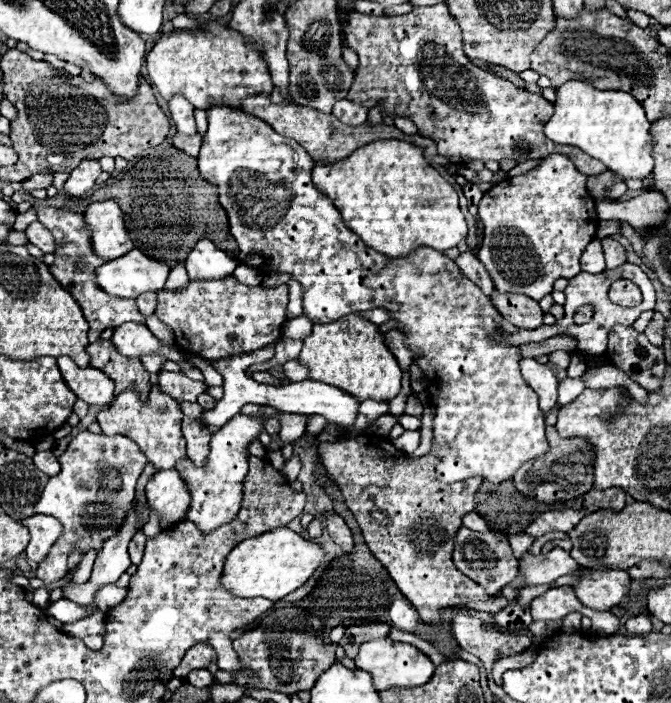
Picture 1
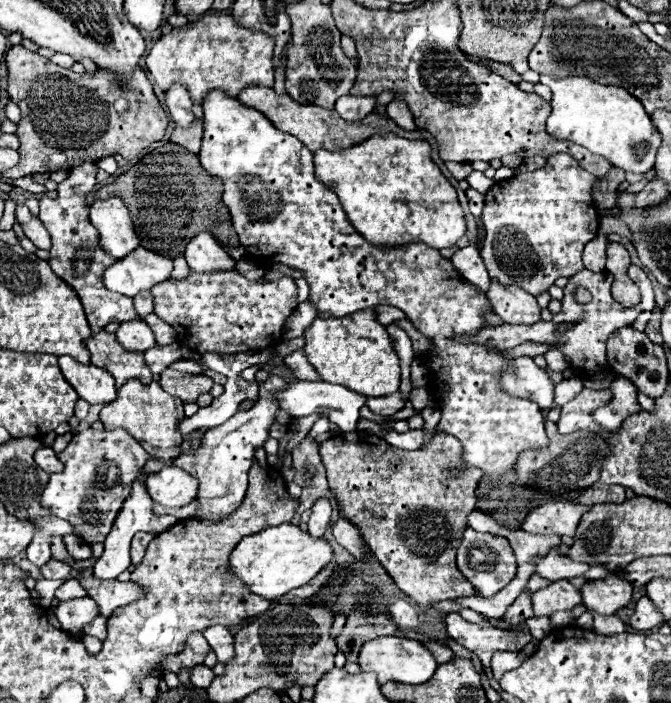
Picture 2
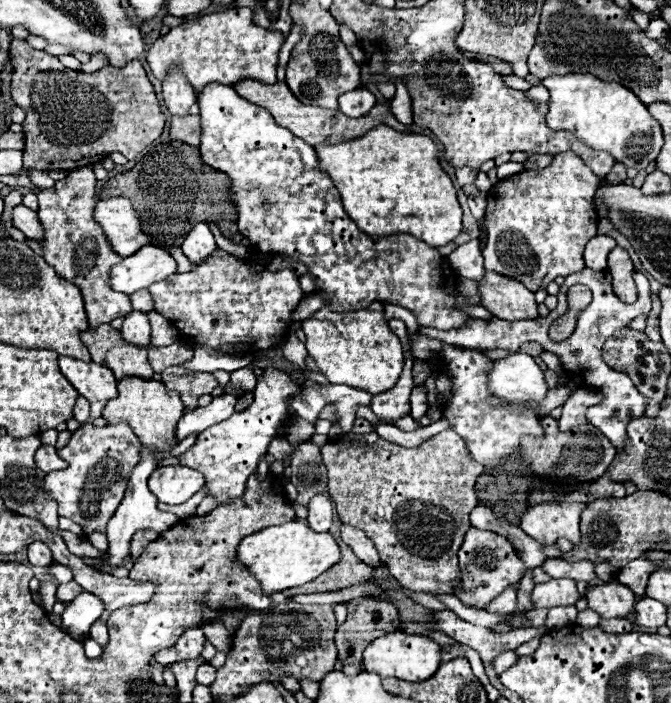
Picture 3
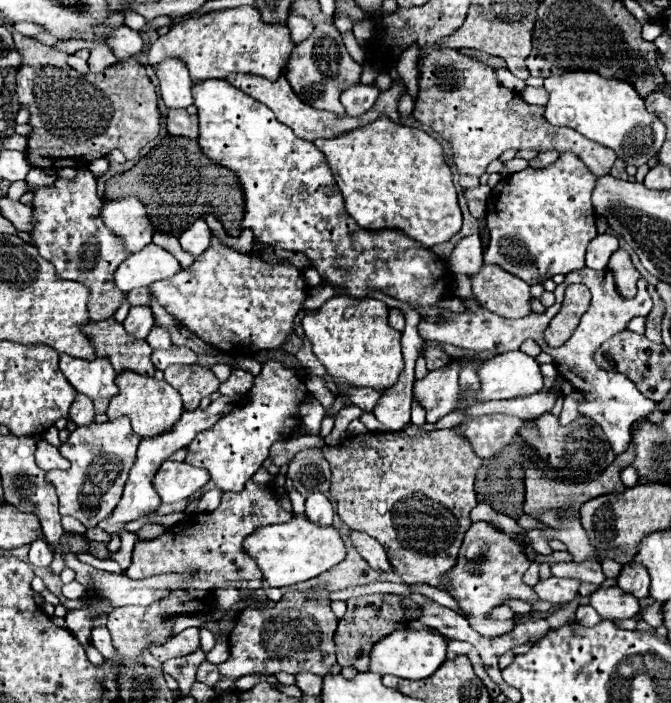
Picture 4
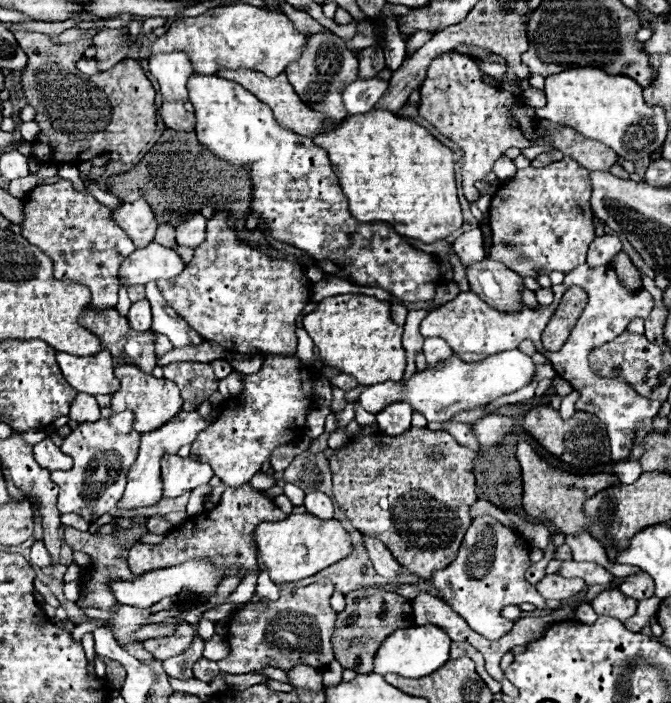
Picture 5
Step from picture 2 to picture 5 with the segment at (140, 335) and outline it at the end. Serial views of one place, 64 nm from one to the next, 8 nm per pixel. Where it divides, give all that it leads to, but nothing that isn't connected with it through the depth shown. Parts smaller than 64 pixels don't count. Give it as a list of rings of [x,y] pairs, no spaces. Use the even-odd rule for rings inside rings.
[[[144,298],[140,302],[134,302],[128,310],[128,316],[130,320],[130,326],[134,330],[150,330],[150,324],[152,324],[152,312],[150,312],[150,302]]]

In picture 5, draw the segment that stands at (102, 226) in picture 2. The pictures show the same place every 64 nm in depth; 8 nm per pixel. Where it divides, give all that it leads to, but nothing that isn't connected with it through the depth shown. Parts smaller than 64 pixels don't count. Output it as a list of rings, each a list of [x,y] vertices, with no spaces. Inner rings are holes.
[[[142,198],[132,204],[122,204],[116,212],[112,212],[112,220],[120,228],[124,228],[124,232],[136,244],[136,248],[148,246],[154,240],[158,228],[158,220],[150,204],[146,204],[146,200]]]

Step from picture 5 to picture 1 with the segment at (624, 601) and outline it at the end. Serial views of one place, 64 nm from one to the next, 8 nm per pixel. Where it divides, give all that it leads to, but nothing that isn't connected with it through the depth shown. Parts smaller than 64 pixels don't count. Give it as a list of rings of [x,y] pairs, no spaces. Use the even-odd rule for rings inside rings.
[[[582,570],[582,572],[578,572],[578,576],[580,576],[580,582],[572,586],[576,596],[580,598],[580,602],[584,606],[598,610],[598,612],[608,612],[614,606],[618,606],[628,596],[630,584],[632,584],[628,572],[624,572],[624,570],[596,570],[592,574],[588,570]]]

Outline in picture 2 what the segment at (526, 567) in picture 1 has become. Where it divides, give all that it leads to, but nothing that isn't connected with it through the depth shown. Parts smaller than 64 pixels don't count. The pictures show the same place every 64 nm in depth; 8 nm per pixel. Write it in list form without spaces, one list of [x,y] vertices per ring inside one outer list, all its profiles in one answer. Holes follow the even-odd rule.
[[[552,548],[542,560],[536,562],[536,572],[550,582],[562,580],[562,578],[574,578],[574,576],[584,576],[590,570],[588,564],[584,562],[572,562],[564,554],[560,554],[556,548]]]

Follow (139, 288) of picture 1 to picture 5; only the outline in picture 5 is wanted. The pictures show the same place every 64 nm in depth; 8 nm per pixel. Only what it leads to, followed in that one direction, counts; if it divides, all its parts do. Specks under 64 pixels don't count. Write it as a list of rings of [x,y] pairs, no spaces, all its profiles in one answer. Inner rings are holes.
[[[152,242],[146,248],[136,248],[132,256],[122,262],[120,280],[124,280],[126,286],[148,284],[160,278],[174,278],[182,272],[184,266],[186,264],[176,250]]]

